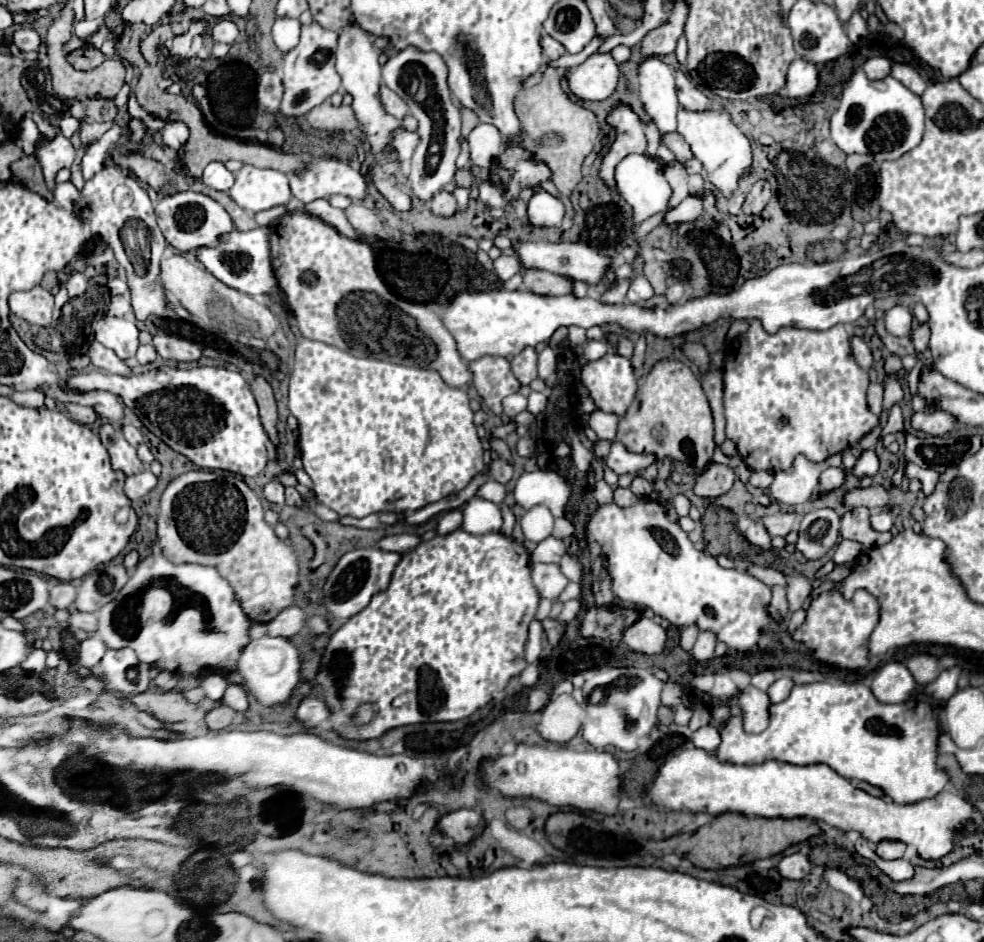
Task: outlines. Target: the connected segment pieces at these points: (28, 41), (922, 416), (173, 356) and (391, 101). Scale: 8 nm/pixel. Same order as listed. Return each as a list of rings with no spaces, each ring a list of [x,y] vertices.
[[[19,28],[19,30],[15,30],[15,34],[13,34],[13,44],[15,44],[19,50],[23,50],[23,52],[33,52],[33,50],[39,48],[41,38],[39,38],[39,34],[37,34],[35,30],[31,30],[31,28]]]
[[[935,410],[931,414],[915,412],[911,418],[911,424],[915,430],[923,430],[931,436],[943,436],[957,426],[957,420],[951,414],[947,414],[945,410]]]
[[[161,330],[153,336],[153,346],[163,360],[195,362],[201,356],[201,350],[199,350],[199,346],[195,346],[195,342],[161,332]]]
[[[385,84],[381,86],[381,102],[385,104],[385,110],[391,116],[395,116],[399,120],[403,120],[407,116],[407,104],[393,90],[389,90]]]

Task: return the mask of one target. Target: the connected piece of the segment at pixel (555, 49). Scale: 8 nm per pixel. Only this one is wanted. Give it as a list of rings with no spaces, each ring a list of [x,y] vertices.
[[[545,32],[541,34],[541,48],[543,48],[545,58],[549,58],[549,60],[557,60],[563,54],[567,54],[567,50],[563,50],[563,46],[557,40],[553,40],[549,34],[545,34]]]

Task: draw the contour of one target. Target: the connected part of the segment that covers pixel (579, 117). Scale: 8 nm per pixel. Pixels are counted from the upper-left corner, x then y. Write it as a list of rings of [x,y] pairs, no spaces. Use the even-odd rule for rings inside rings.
[[[549,66],[543,72],[543,80],[531,88],[525,88],[515,98],[515,112],[521,120],[523,138],[521,144],[529,150],[533,150],[535,158],[541,162],[547,162],[553,176],[551,182],[559,188],[559,192],[567,198],[573,188],[583,178],[583,160],[593,150],[597,138],[599,138],[599,122],[597,116],[583,108],[581,104],[575,104],[561,88],[559,84],[559,70]]]

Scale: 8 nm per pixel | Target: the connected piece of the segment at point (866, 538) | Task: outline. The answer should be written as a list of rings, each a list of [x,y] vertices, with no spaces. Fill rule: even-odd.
[[[853,508],[849,510],[843,520],[841,520],[841,536],[847,540],[853,540],[863,544],[865,548],[875,548],[883,546],[892,539],[892,534],[888,532],[877,532],[869,524],[869,510],[867,508]]]

